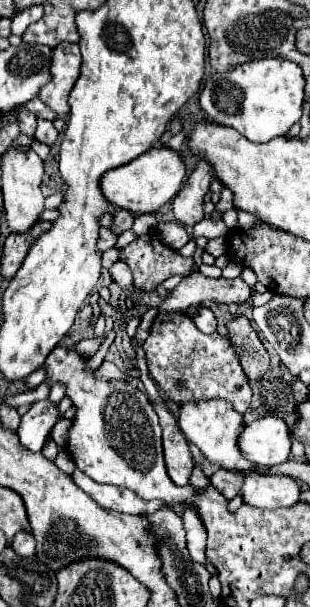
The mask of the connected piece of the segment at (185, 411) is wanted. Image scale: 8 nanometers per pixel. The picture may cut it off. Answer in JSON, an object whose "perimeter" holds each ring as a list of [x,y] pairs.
{"perimeter":[[[219,398],[197,402],[197,404],[187,402],[181,406],[179,422],[181,422],[181,430],[187,436],[187,440],[191,444],[195,444],[211,464],[225,468],[225,470],[249,470],[253,466],[241,454],[241,448],[239,448],[239,436],[241,436],[241,430],[245,428],[243,414],[233,410],[233,406],[229,406],[229,402],[219,400]]]}

